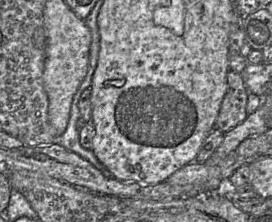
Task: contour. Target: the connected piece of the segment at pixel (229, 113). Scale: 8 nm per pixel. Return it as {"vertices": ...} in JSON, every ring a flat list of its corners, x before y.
{"vertices":[[229,70,227,73,227,91,215,122,216,128,223,133,242,123,248,116,246,106,248,90,240,73]]}

